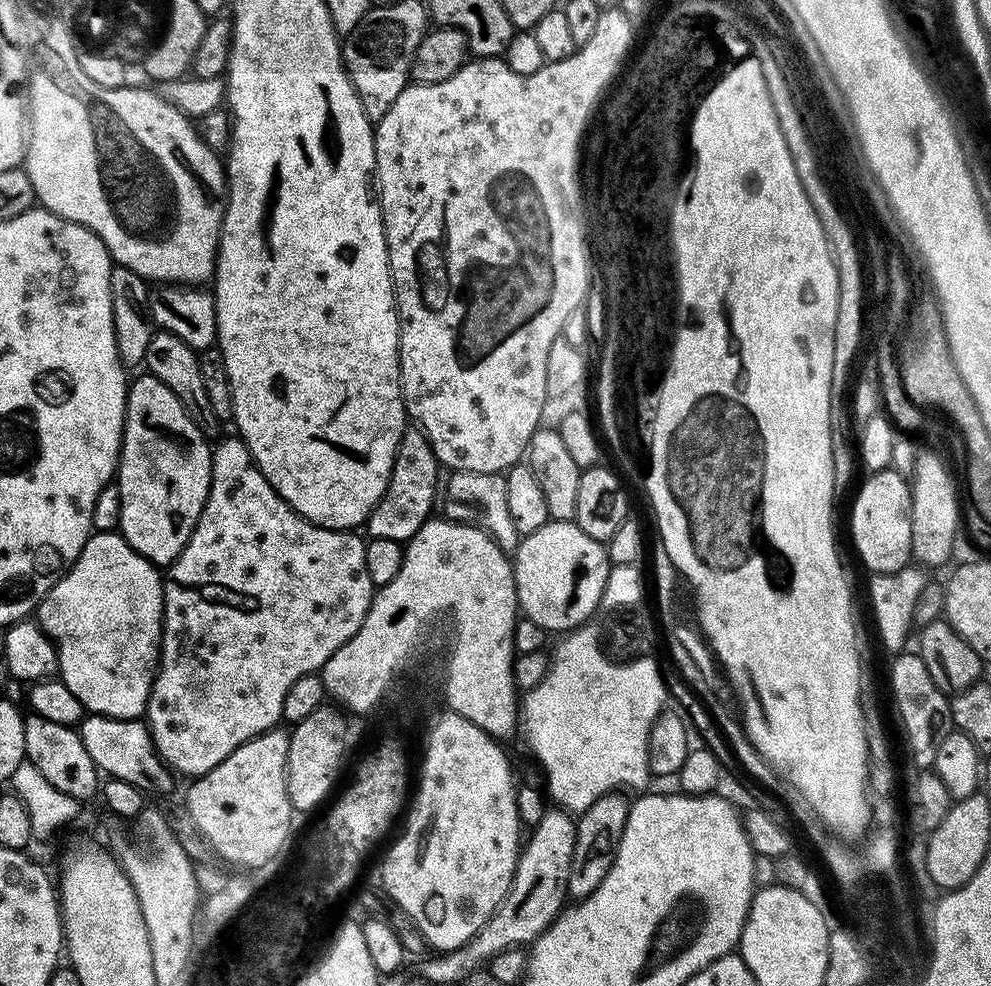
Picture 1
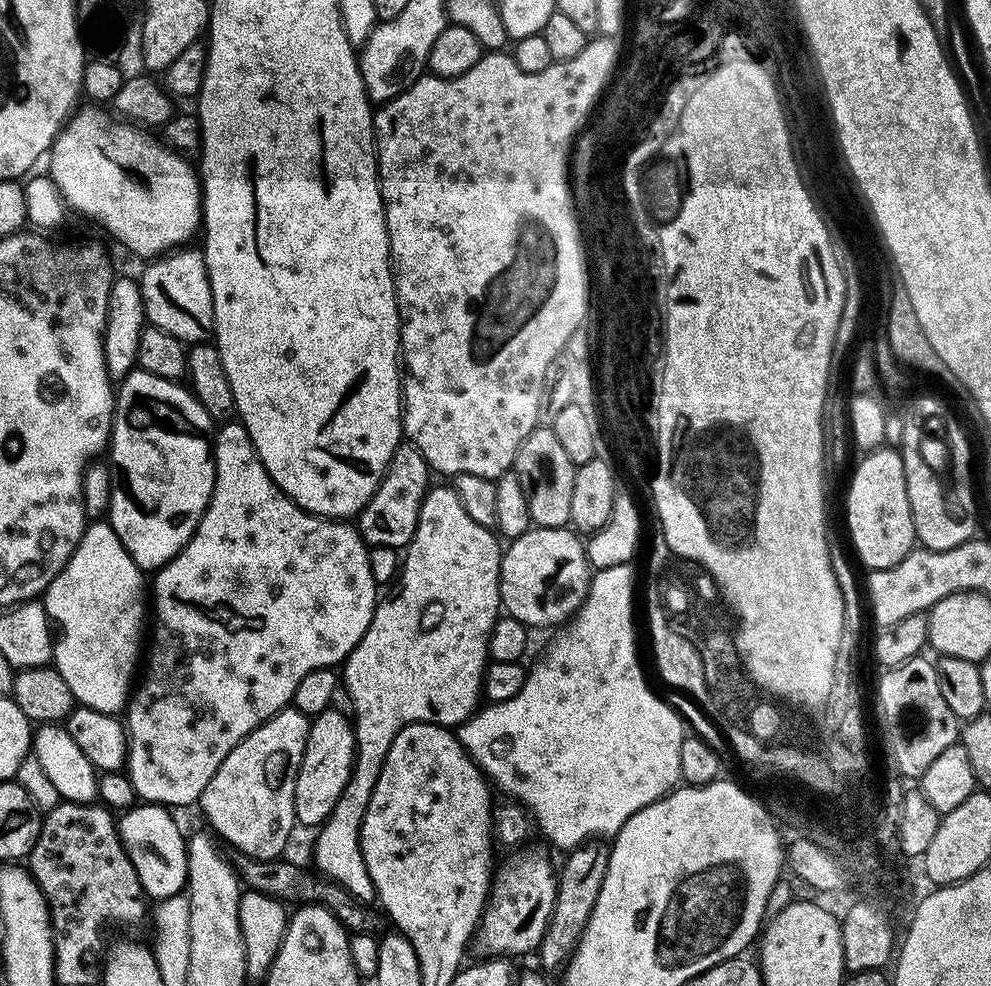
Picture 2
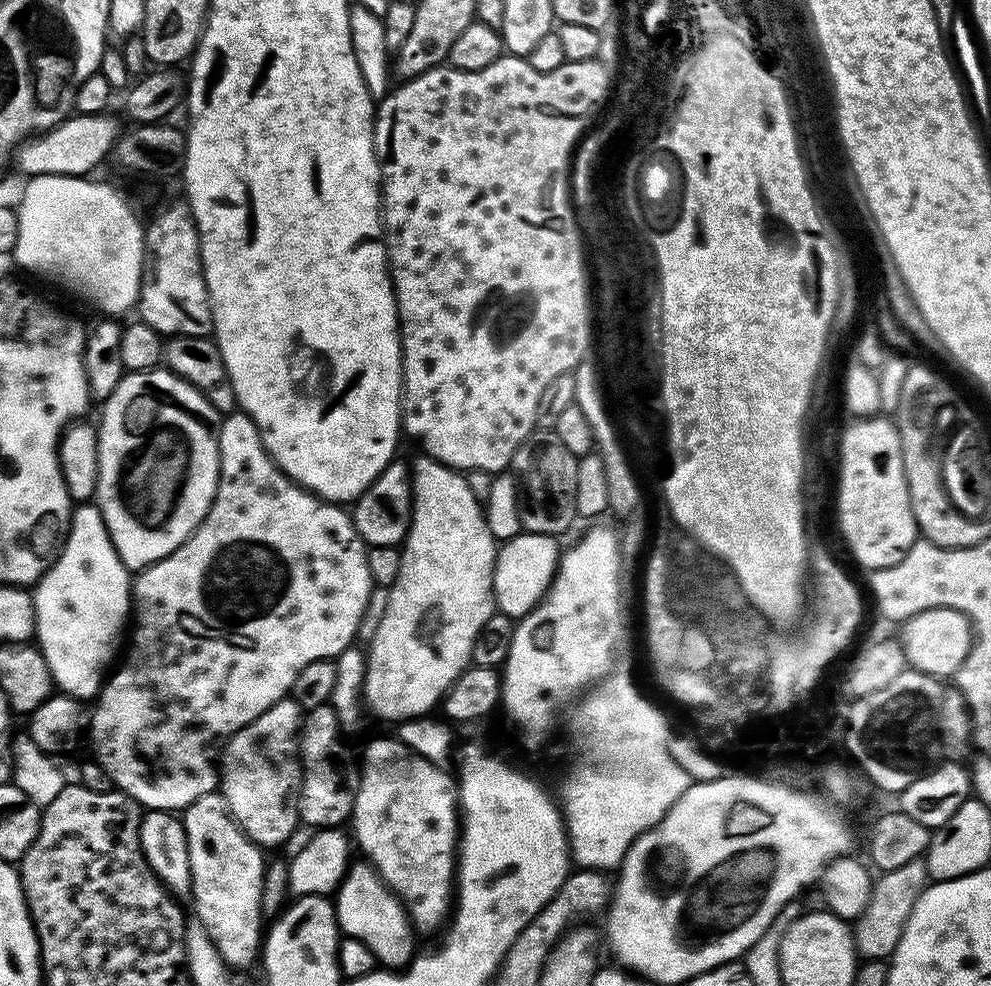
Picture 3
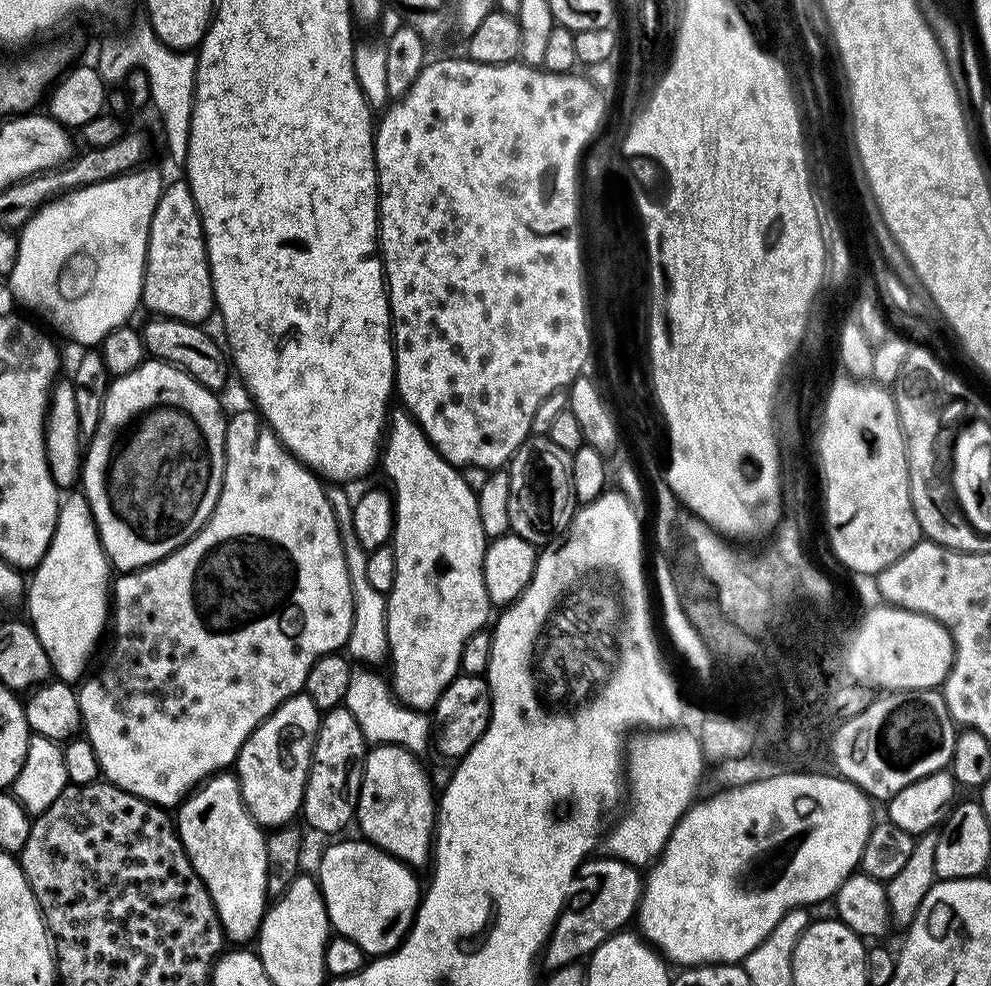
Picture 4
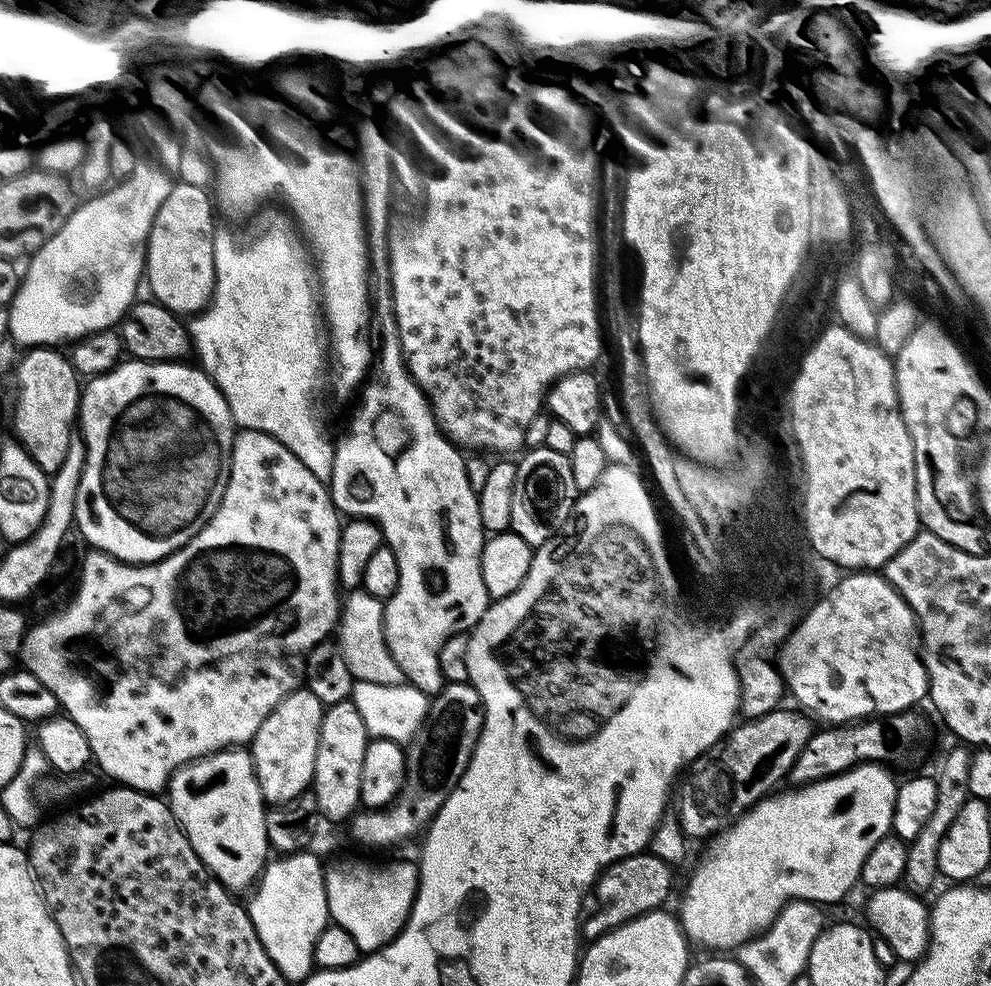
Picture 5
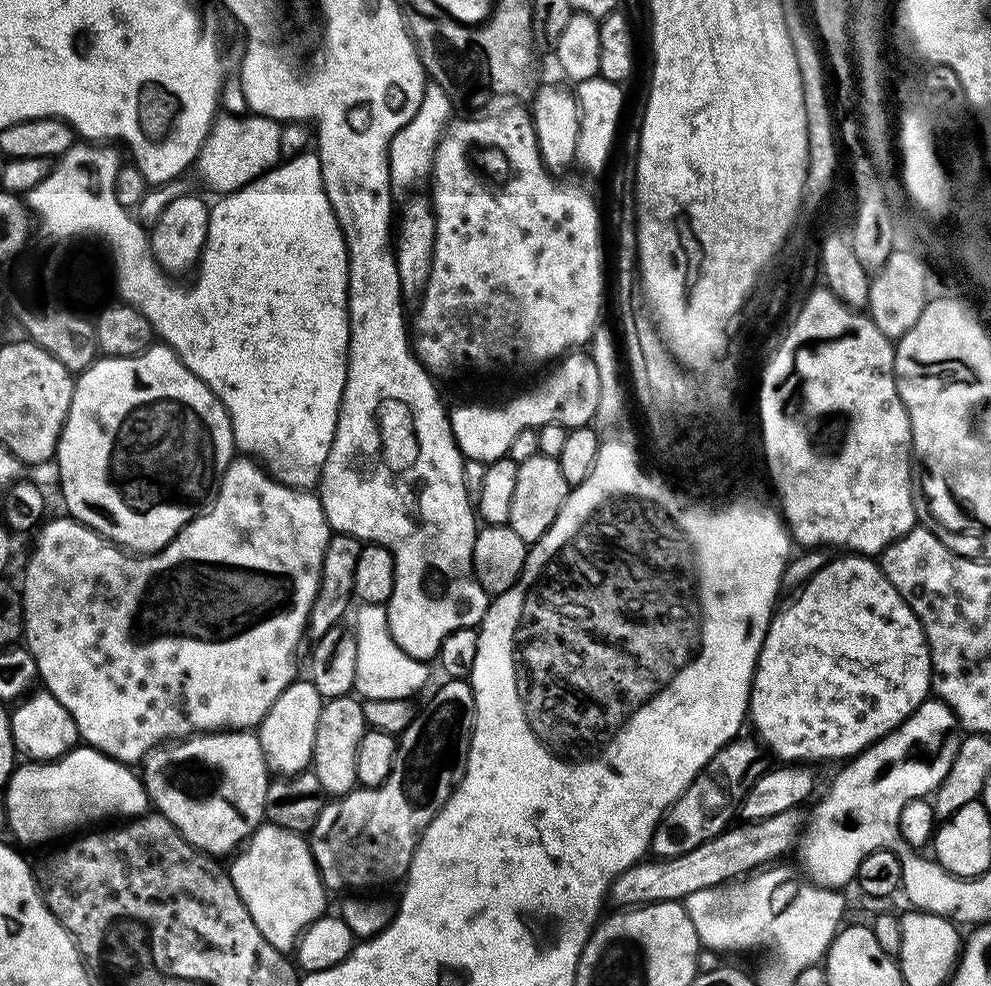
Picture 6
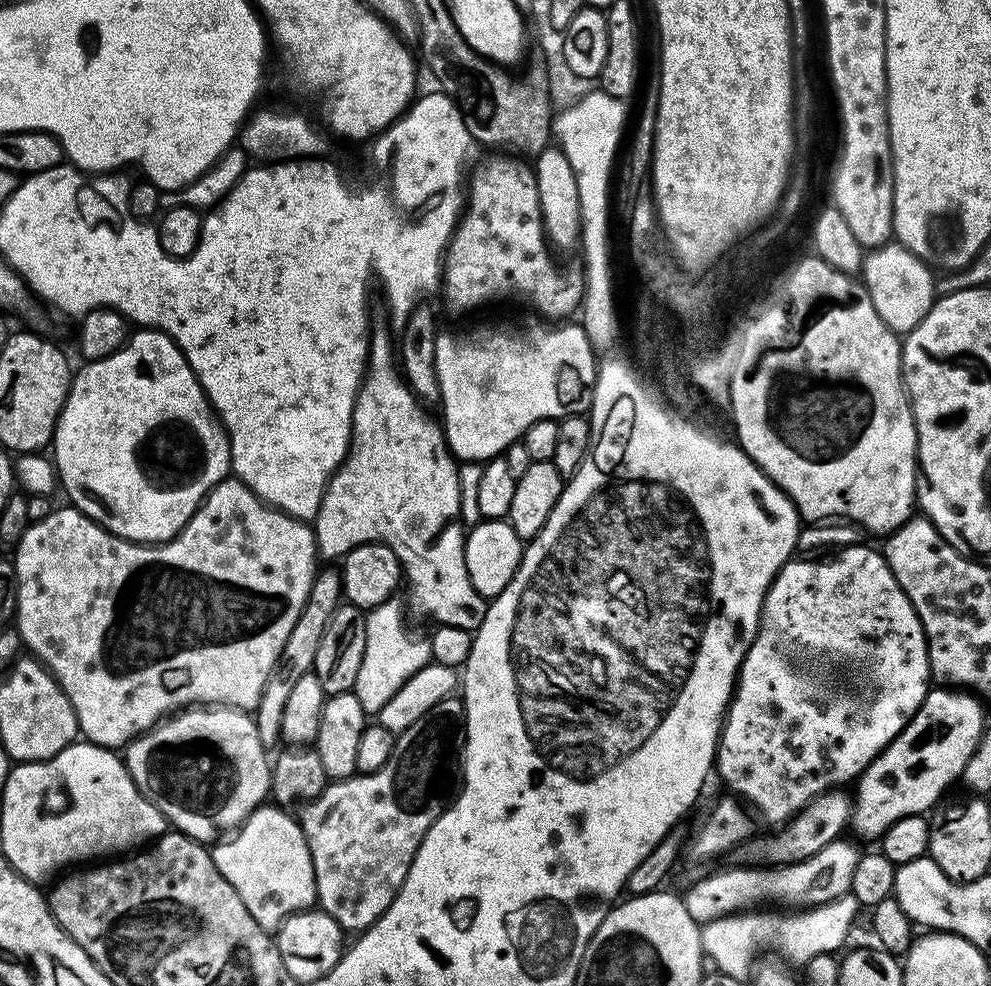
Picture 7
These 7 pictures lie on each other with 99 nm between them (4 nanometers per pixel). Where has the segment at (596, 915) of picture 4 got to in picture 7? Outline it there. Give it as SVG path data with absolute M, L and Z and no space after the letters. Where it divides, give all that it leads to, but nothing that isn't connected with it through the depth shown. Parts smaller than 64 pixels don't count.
M843 787L834 788L815 796L803 810L796 813L787 824L777 827L773 836L760 836L749 839L740 845L738 855L748 866L779 866L782 864L797 864L822 850L827 844L836 844L844 828L849 827L852 818L854 800L844 793Z

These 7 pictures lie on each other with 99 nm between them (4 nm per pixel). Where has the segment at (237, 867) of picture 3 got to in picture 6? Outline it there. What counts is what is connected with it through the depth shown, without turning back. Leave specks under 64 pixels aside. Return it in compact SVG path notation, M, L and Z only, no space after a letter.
M221 730L168 742L151 748L142 767L151 807L210 856L235 853L265 819L270 769L255 731Z

